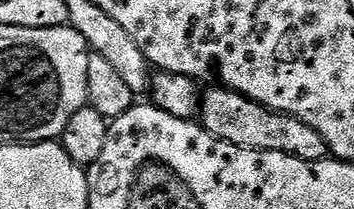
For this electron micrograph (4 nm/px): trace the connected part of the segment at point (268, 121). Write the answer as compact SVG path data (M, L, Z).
M212 85L200 97L199 122L204 130L216 139L233 143L255 151L277 151L298 157L302 161L318 161L329 154L326 141L310 125L298 121L289 115L268 110L261 103L247 99L242 93L232 91L223 85Z

